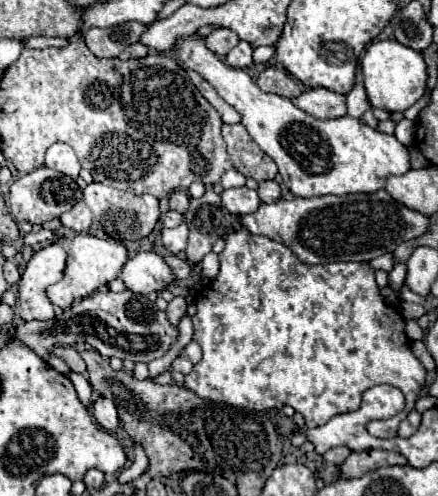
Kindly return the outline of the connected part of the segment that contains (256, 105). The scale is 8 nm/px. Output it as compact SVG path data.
M196 33L178 41L178 63L184 69L198 71L206 81L212 83L212 87L220 93L220 97L230 103L240 115L242 123L252 135L252 139L258 143L258 147L270 155L278 169L284 185L298 197L320 197L320 195L348 195L348 193L374 193L386 187L388 175L404 175L410 169L410 155L408 149L394 137L386 133L378 133L376 129L362 125L358 119L352 117L338 117L338 119L316 119L302 109L298 109L290 99L264 93L252 77L244 69L228 69L218 55L214 55L206 45L204 39L200 39Z

